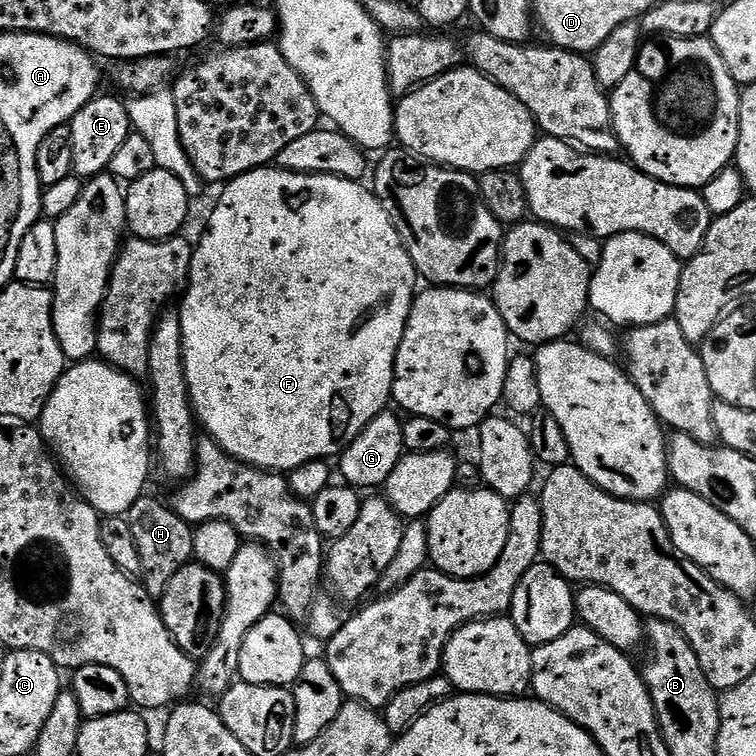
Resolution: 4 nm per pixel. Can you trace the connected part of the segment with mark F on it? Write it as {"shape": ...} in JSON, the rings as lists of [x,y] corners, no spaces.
{"shape":[[[265,166],[265,167],[262,167],[262,168],[256,168],[256,169],[255,169],[255,170],[253,170],[253,171],[252,171],[252,172],[247,172],[247,173],[246,173],[246,174],[242,174],[242,175],[241,175],[241,176],[236,176],[236,177],[234,177],[234,179],[232,179],[232,180],[229,180],[229,181],[227,181],[227,183],[225,183],[225,184],[224,184],[224,185],[223,185],[223,188],[222,188],[222,191],[224,191],[224,193],[222,193],[222,194],[221,194],[221,196],[220,196],[220,201],[218,201],[218,202],[217,202],[217,204],[216,204],[216,209],[214,209],[214,210],[213,210],[213,212],[212,212],[212,217],[210,217],[210,218],[209,218],[209,220],[208,220],[208,233],[206,233],[206,234],[205,234],[205,236],[204,236],[204,237],[202,237],[202,238],[201,238],[201,240],[200,240],[200,241],[198,241],[198,242],[197,242],[197,241],[195,241],[195,244],[194,244],[194,251],[193,251],[193,254],[192,254],[192,265],[191,265],[191,266],[190,266],[190,270],[189,270],[189,271],[188,271],[188,279],[187,279],[187,281],[186,281],[186,287],[185,287],[185,288],[184,288],[184,289],[183,289],[183,292],[182,292],[182,297],[183,297],[183,296],[184,296],[184,301],[182,301],[182,302],[180,302],[180,301],[179,301],[179,304],[178,304],[178,307],[179,307],[179,309],[180,309],[180,321],[181,321],[181,322],[182,322],[182,346],[183,346],[183,347],[184,347],[184,373],[185,373],[185,374],[186,374],[186,382],[187,382],[187,383],[188,383],[188,397],[190,397],[190,398],[191,398],[191,399],[192,399],[192,410],[193,410],[193,413],[194,413],[194,415],[195,415],[195,417],[196,417],[196,419],[197,419],[197,421],[198,421],[198,424],[199,424],[199,427],[200,427],[200,428],[201,428],[201,429],[203,429],[203,431],[204,431],[204,428],[205,428],[205,430],[206,430],[206,431],[208,431],[208,432],[205,432],[205,433],[207,433],[207,435],[208,435],[208,436],[209,436],[209,437],[211,437],[211,439],[213,439],[213,440],[215,440],[215,441],[216,441],[216,444],[217,444],[217,445],[218,445],[218,446],[222,446],[222,450],[223,450],[223,451],[224,451],[224,452],[225,452],[225,453],[226,453],[226,454],[230,454],[230,455],[231,455],[231,456],[233,456],[233,457],[234,457],[234,459],[235,459],[235,460],[241,460],[241,462],[243,462],[243,464],[252,464],[252,465],[253,465],[253,466],[255,466],[255,468],[266,468],[266,469],[268,469],[268,471],[270,471],[270,472],[279,472],[279,473],[281,473],[281,474],[287,474],[287,473],[289,473],[289,472],[292,472],[292,471],[294,471],[294,469],[295,469],[295,468],[296,468],[296,467],[300,467],[300,466],[302,466],[302,464],[303,464],[303,463],[308,463],[308,462],[310,462],[310,461],[311,461],[311,460],[325,460],[325,461],[327,461],[327,460],[328,460],[328,459],[329,459],[329,458],[331,458],[331,457],[330,457],[330,456],[332,456],[332,458],[336,458],[336,457],[339,457],[339,455],[340,455],[340,453],[341,453],[341,452],[343,452],[343,450],[344,450],[344,448],[345,448],[345,447],[346,447],[346,445],[347,445],[347,444],[349,444],[349,443],[350,443],[350,442],[354,442],[354,438],[358,438],[358,434],[359,434],[359,433],[360,433],[360,431],[361,431],[361,430],[363,430],[363,428],[365,428],[365,427],[366,427],[366,425],[368,425],[368,423],[370,423],[370,422],[371,422],[371,421],[372,421],[372,419],[373,419],[373,418],[374,418],[374,417],[375,417],[375,416],[376,416],[376,415],[378,415],[378,413],[379,413],[379,412],[383,412],[383,411],[385,411],[385,409],[387,409],[387,408],[388,408],[388,407],[389,407],[389,404],[390,404],[390,401],[391,401],[391,400],[392,400],[392,383],[393,383],[393,382],[394,382],[394,366],[395,366],[395,365],[396,365],[396,355],[397,355],[397,354],[398,354],[398,350],[399,350],[399,349],[400,349],[400,343],[401,343],[401,342],[402,342],[402,338],[403,338],[403,337],[404,337],[404,331],[405,331],[405,330],[406,330],[406,326],[407,326],[407,325],[408,325],[408,319],[409,319],[409,318],[410,318],[410,310],[411,310],[411,309],[412,309],[412,301],[413,301],[413,299],[414,299],[414,297],[415,297],[415,296],[416,296],[416,295],[417,295],[417,292],[418,292],[418,287],[417,287],[417,288],[416,288],[416,280],[417,280],[417,281],[418,281],[418,273],[417,273],[417,271],[416,271],[416,267],[415,267],[415,266],[414,266],[414,262],[413,262],[413,261],[412,261],[412,259],[411,259],[411,258],[410,258],[410,254],[409,254],[409,253],[408,253],[408,251],[406,251],[406,250],[405,250],[405,249],[404,249],[404,243],[403,243],[403,242],[402,242],[402,238],[401,238],[401,237],[400,237],[400,235],[399,235],[399,234],[398,234],[398,230],[397,230],[397,229],[396,229],[396,227],[395,227],[395,226],[394,226],[394,222],[390,222],[390,214],[386,214],[386,210],[385,210],[385,209],[384,209],[384,208],[383,208],[383,207],[382,207],[382,206],[381,206],[381,205],[380,205],[380,203],[379,203],[379,202],[378,202],[378,198],[377,198],[377,197],[376,197],[376,193],[375,193],[375,191],[372,191],[372,190],[369,190],[369,189],[368,189],[368,192],[367,192],[367,190],[366,190],[366,189],[364,189],[364,188],[363,188],[363,187],[364,187],[364,186],[365,186],[365,185],[364,185],[364,184],[363,184],[363,183],[360,183],[360,182],[357,182],[357,181],[354,181],[354,180],[347,180],[347,179],[346,179],[346,178],[338,178],[338,177],[337,177],[337,176],[327,176],[327,175],[326,175],[326,174],[306,174],[306,173],[305,173],[305,172],[288,172],[288,171],[286,171],[286,169],[284,169],[284,168],[278,168],[278,167],[275,167],[275,166]]]}

